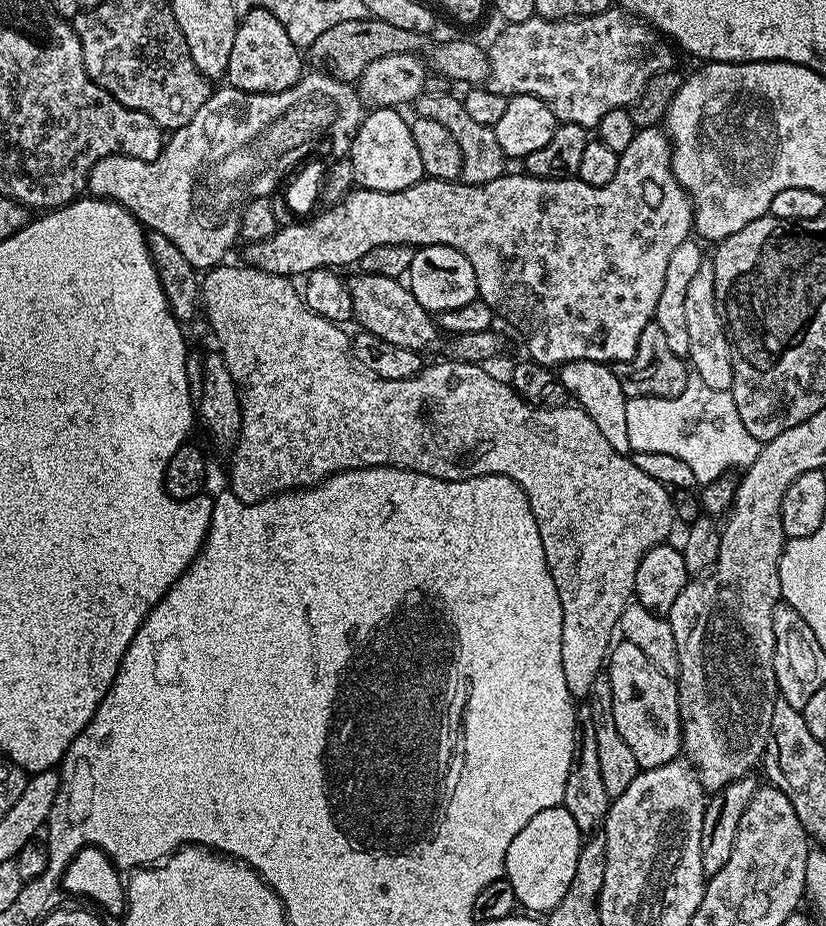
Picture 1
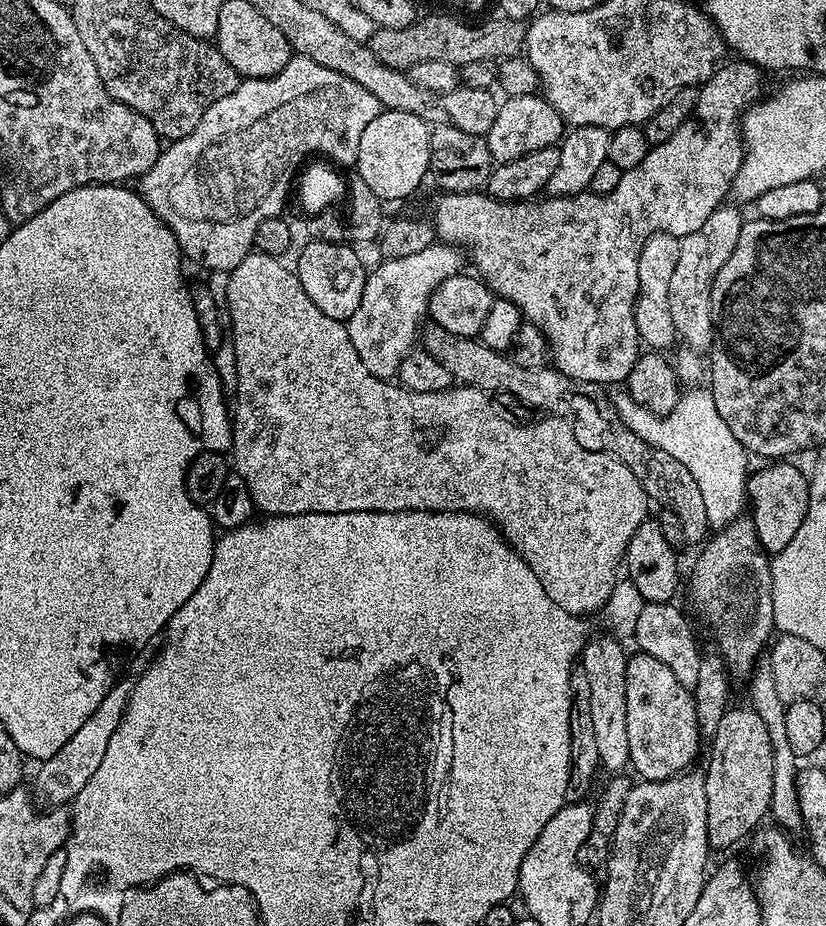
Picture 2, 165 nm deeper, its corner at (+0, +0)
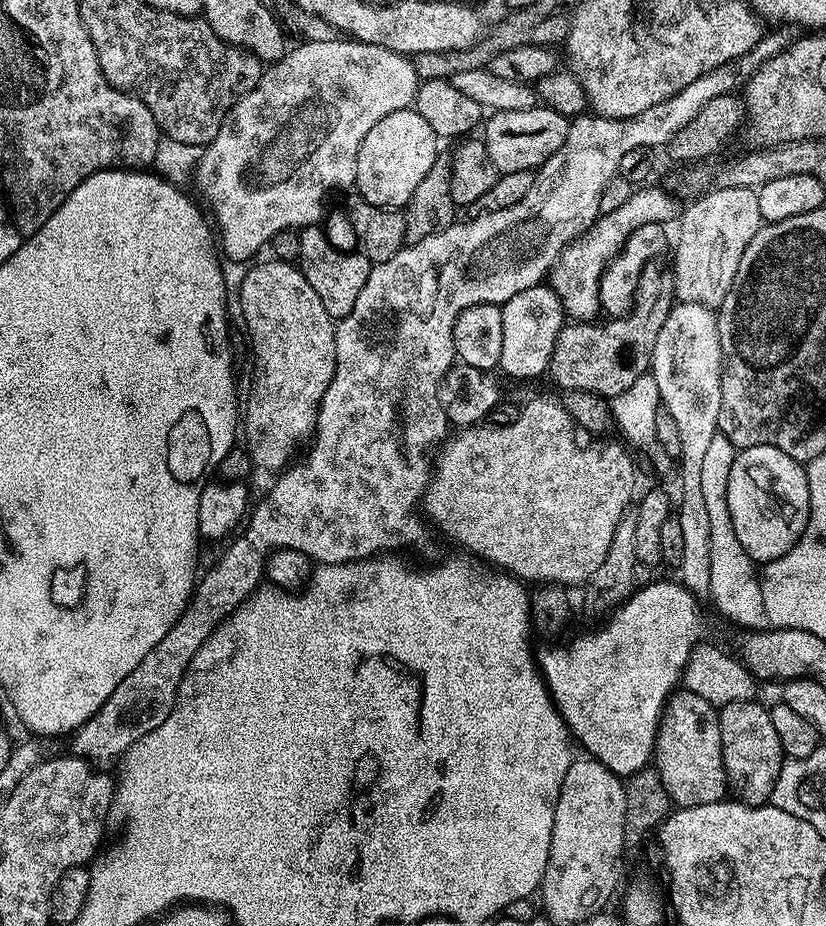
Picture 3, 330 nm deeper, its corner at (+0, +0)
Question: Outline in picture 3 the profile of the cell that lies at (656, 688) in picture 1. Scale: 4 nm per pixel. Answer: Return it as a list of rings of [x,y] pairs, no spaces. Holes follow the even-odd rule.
[[[677,690],[669,696],[664,705],[664,713],[660,716],[660,729],[656,735],[654,769],[676,808],[706,806],[706,802],[718,802],[729,795],[728,779],[722,762],[722,734],[717,705],[706,702],[706,698],[698,698],[698,694],[687,690]]]

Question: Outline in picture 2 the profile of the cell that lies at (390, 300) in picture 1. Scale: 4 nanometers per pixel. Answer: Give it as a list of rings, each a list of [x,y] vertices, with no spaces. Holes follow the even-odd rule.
[[[428,322],[422,328],[422,348],[429,352],[446,370],[450,370],[453,381],[469,388],[481,388],[489,394],[514,394],[521,405],[541,408],[541,413],[552,418],[573,418],[576,437],[583,448],[591,452],[607,452],[615,456],[638,478],[638,482],[646,490],[649,501],[674,510],[682,521],[686,533],[686,545],[703,545],[710,536],[710,525],[706,518],[706,498],[702,498],[702,490],[694,474],[678,458],[670,458],[666,450],[658,450],[658,446],[650,446],[650,442],[642,442],[626,422],[616,412],[609,393],[603,387],[587,384],[581,380],[562,374],[555,366],[527,368],[518,366],[503,352],[490,350],[484,341],[471,336],[450,334],[442,326]]]

